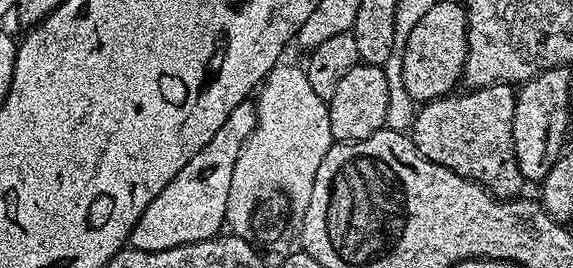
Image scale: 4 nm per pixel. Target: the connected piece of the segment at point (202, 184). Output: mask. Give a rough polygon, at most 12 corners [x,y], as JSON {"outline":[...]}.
{"outline":[[257,104],[215,137],[143,209],[140,251],[212,239],[226,226],[235,163]]}

